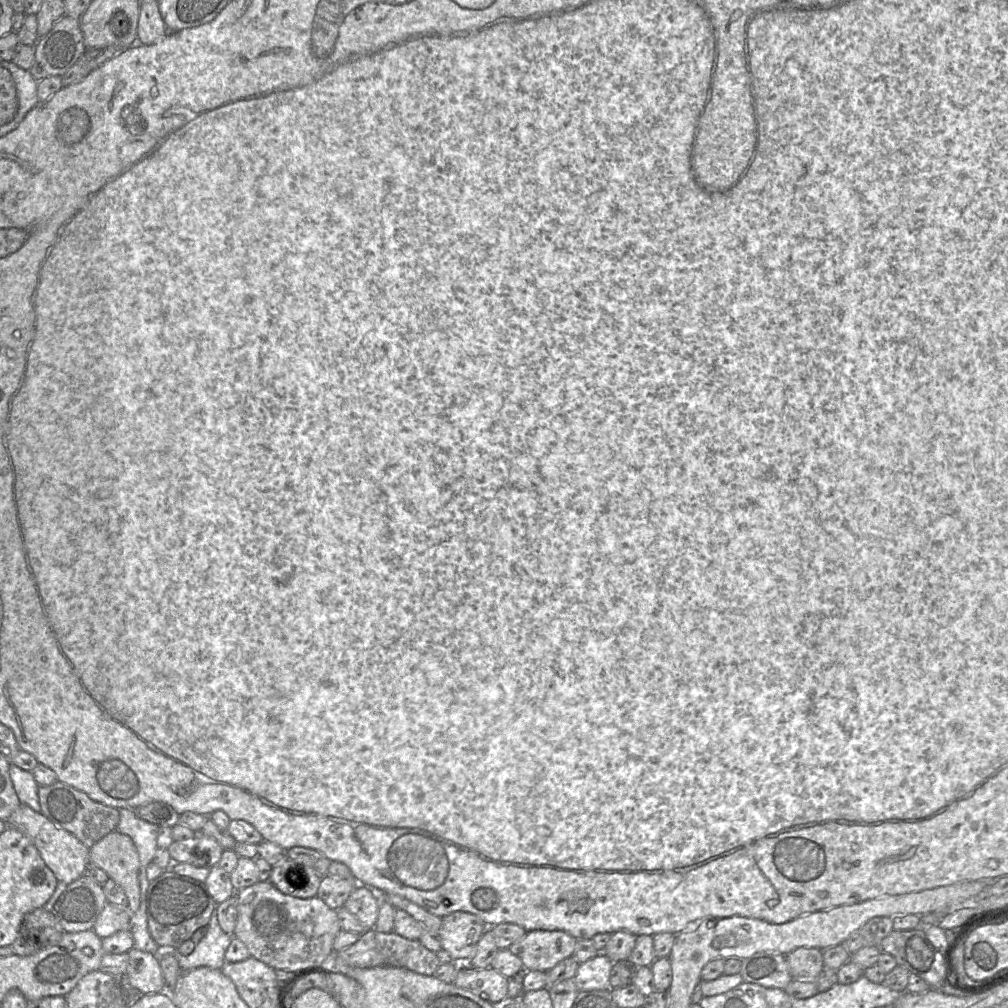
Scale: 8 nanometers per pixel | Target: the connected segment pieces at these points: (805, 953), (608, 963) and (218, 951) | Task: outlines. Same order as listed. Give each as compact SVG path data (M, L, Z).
M799 947L785 955L794 980L814 981L824 969L823 950Z
M605 954L579 964L572 978L579 991L610 990L610 973L613 963Z
M215 909L207 925L205 936L198 942L191 954L182 955L177 952L177 950L163 950L163 954L174 952L179 967L183 972L199 967L221 969L226 962L225 952L230 945L232 938L233 935L229 935L221 929L217 918L217 911Z

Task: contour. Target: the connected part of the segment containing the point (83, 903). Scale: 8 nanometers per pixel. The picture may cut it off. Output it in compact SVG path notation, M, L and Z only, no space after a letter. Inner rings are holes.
M86 875L68 885L52 910L64 932L77 933L93 928L107 903L102 886Z

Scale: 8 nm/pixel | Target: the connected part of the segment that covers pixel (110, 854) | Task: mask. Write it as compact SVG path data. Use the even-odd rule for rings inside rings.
M117 831L107 834L90 848L89 863L104 870L109 878L122 887L128 899L129 912L135 913L140 906L140 861L132 838Z

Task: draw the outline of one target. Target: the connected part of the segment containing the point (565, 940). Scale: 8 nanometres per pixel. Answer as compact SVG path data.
M528 931L508 950L517 955L526 971L547 972L572 956L577 939L565 931Z

